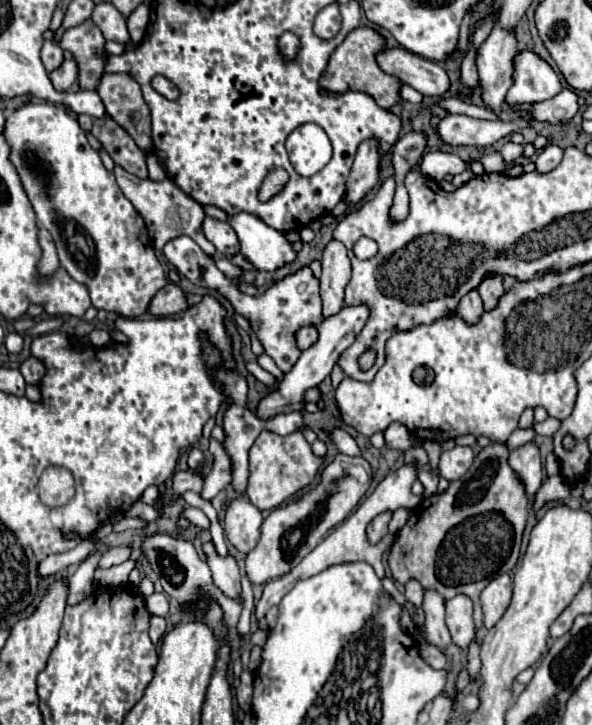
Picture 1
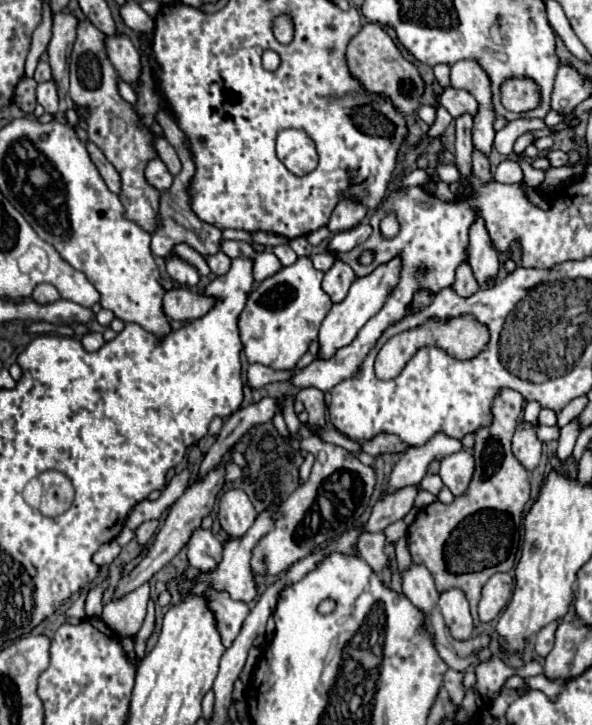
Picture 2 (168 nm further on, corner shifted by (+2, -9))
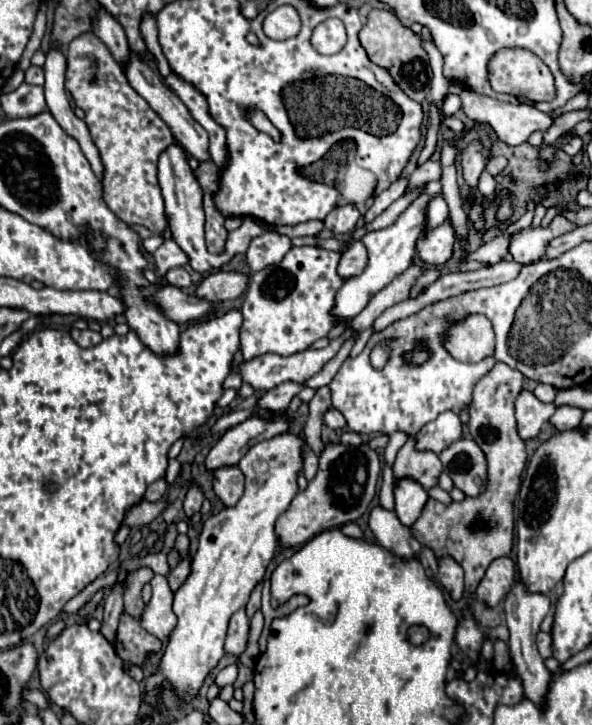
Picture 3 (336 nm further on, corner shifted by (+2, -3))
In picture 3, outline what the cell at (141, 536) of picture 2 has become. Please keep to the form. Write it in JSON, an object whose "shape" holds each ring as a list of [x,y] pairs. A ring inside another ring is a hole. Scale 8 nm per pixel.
{"shape":[[[160,478],[160,480],[156,480],[156,482],[152,482],[152,486],[148,486],[148,490],[146,490],[146,500],[148,502],[156,502],[156,500],[160,500],[164,494],[166,494],[166,488],[168,488],[168,484],[166,484],[166,480],[164,478]]]}

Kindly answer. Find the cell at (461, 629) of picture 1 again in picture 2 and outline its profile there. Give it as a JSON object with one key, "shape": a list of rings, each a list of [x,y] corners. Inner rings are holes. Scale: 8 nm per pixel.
{"shape":[[[448,590],[444,594],[440,594],[440,612],[446,620],[446,626],[452,634],[454,640],[468,640],[472,636],[474,624],[472,624],[472,616],[470,616],[470,608],[468,608],[468,600],[464,596],[464,592],[460,590]]]}

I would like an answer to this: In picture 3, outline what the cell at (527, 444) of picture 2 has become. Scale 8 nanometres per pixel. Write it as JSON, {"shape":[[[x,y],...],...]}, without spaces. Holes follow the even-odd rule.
{"shape":[[[522,390],[516,398],[516,420],[518,434],[522,440],[534,438],[540,432],[540,426],[556,412],[556,404],[540,402],[532,392]]]}

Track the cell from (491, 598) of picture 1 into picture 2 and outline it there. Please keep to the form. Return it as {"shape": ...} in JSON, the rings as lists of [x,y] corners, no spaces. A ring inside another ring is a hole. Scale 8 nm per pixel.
{"shape":[[[496,574],[482,588],[482,598],[478,604],[478,616],[482,622],[492,622],[502,608],[508,604],[514,592],[514,580],[510,574]]]}

